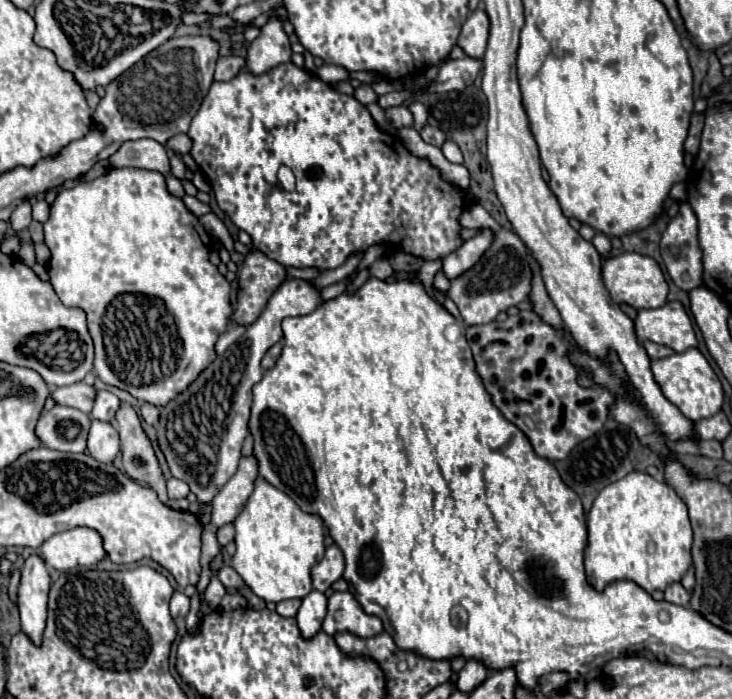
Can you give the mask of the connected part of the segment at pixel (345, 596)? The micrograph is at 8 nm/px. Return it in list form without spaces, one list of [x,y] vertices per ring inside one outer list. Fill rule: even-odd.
[[[344,591],[334,593],[328,599],[328,615],[322,623],[322,629],[328,635],[334,635],[338,631],[350,631],[358,637],[374,637],[382,633],[384,625],[380,617],[368,615],[350,591]]]

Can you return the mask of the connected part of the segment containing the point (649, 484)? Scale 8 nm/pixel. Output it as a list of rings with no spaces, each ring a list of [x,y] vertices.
[[[632,471],[626,479],[604,487],[592,505],[592,513],[586,517],[588,525],[588,545],[584,551],[586,579],[596,591],[604,591],[612,581],[634,581],[646,593],[664,591],[670,583],[682,579],[690,567],[690,547],[692,547],[692,527],[684,501],[676,495],[672,487],[656,481],[646,473]]]

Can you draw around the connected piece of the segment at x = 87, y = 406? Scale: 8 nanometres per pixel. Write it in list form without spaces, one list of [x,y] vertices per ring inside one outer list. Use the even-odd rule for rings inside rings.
[[[84,381],[74,383],[74,385],[66,385],[66,387],[58,387],[52,393],[54,401],[58,405],[68,405],[74,409],[80,409],[84,413],[90,413],[94,407],[94,399],[96,399],[96,389],[92,385],[86,385]]]

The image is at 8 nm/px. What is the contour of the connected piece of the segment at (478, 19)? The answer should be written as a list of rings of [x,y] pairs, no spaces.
[[[476,9],[464,21],[458,45],[466,51],[466,55],[482,57],[486,49],[486,41],[488,41],[488,31],[490,31],[490,21],[486,11]]]

